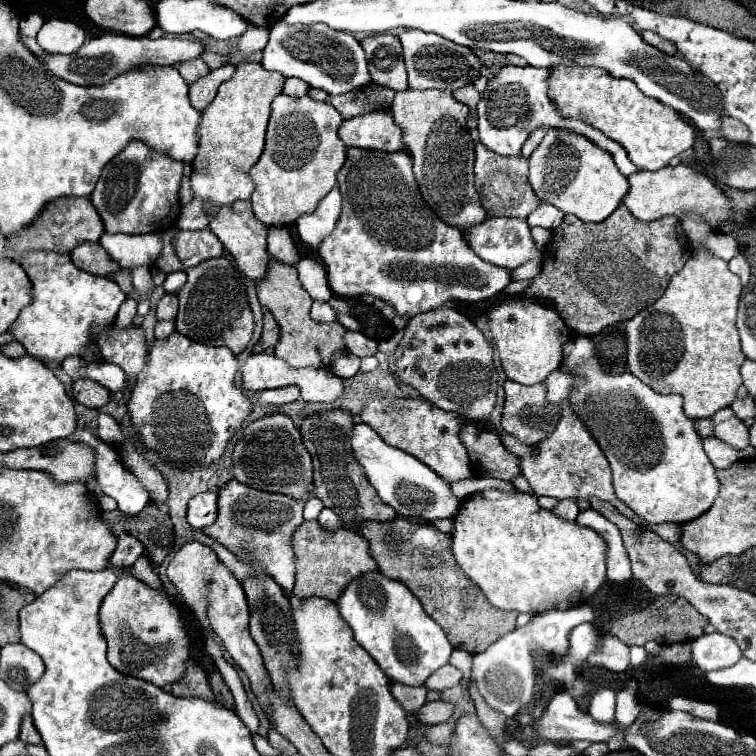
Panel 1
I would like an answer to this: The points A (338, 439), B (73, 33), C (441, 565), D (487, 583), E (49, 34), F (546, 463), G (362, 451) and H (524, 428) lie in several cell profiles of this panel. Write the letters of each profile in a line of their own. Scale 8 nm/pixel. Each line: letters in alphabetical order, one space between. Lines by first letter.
A
B E
C
D
F
G
H

